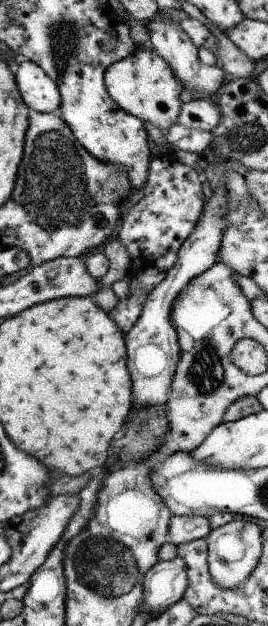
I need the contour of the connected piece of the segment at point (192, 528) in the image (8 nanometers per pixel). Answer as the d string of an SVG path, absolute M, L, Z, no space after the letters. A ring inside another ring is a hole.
M174 515L168 542L178 546L196 539L205 539L211 532L209 517L203 515Z

